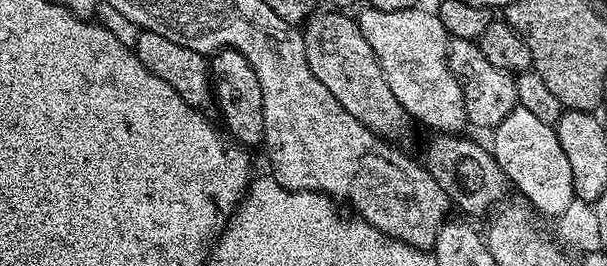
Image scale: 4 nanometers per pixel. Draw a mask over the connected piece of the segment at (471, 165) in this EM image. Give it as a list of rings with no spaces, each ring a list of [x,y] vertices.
[[[450,133],[432,135],[424,149],[422,164],[430,175],[434,175],[438,187],[446,191],[449,202],[464,212],[461,214],[477,219],[483,213],[491,214],[501,204],[500,181],[502,185],[504,172],[485,146],[483,149],[478,142],[467,141],[466,138],[464,135]]]

